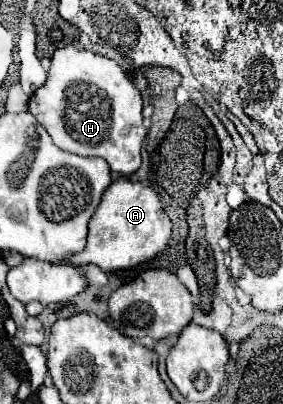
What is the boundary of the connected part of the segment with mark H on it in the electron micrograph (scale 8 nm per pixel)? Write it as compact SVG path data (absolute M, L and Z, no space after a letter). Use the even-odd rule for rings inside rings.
M72 45L56 49L52 55L52 67L48 71L48 79L42 87L38 87L32 93L28 111L48 131L48 135L60 149L84 157L92 155L102 157L106 159L112 171L118 171L124 177L138 171L140 149L146 137L146 129L142 125L142 97L116 61L96 55L92 51L76 51Z

